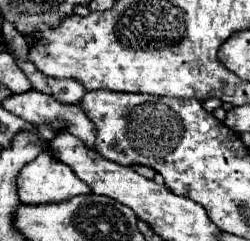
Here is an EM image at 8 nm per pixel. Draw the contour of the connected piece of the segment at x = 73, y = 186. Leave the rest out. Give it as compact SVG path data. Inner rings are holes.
M40 153L18 173L18 197L26 205L44 205L68 201L76 195L88 195L90 187L74 171Z

